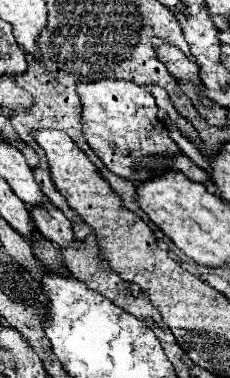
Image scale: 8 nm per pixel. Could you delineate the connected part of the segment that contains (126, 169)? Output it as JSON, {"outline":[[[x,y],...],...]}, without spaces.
{"outline":[[[100,79],[94,83],[78,83],[76,91],[82,105],[84,139],[114,175],[140,185],[172,169],[172,157],[180,149],[158,121],[154,97],[146,87],[120,79]]]}

